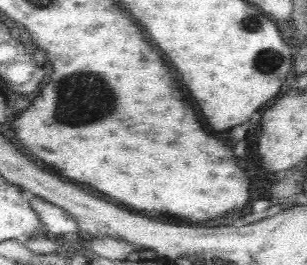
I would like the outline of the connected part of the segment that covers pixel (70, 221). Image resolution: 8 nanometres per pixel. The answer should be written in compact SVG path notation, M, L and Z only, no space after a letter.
M29 195L28 201L36 211L41 226L50 234L78 233L78 227L74 217L63 208L48 202L37 196Z

